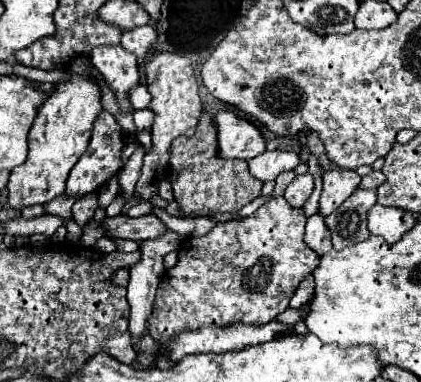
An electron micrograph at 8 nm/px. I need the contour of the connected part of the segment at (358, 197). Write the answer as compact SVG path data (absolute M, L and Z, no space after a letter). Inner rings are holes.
M355 190L333 214L325 216L335 250L359 244L371 236L367 230L367 212L375 202L375 190Z

